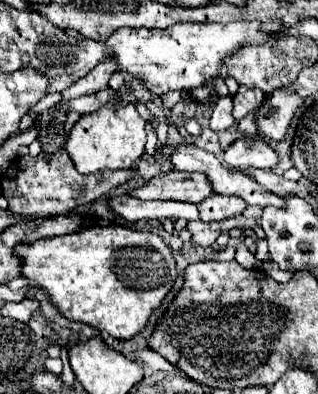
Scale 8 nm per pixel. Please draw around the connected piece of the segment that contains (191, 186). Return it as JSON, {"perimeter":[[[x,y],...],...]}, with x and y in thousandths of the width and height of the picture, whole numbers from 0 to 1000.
{"perimeter":[[[513,437],[462,457],[456,467],[431,472],[406,487],[443,508],[557,508],[557,513],[601,513],[626,518],[638,503],[670,497],[651,452],[638,442],[588,442],[588,437]]]}

